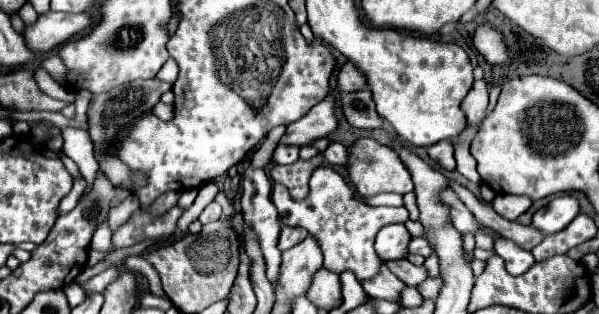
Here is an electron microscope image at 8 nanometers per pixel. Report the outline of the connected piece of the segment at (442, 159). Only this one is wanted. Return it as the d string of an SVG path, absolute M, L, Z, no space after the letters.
M439 141L427 149L429 157L445 171L455 171L455 159L453 159L453 145L451 141Z

